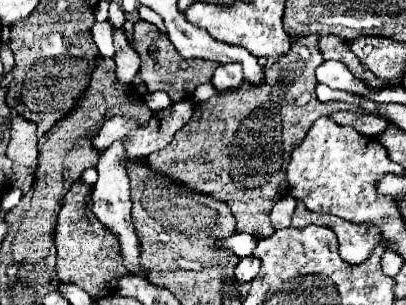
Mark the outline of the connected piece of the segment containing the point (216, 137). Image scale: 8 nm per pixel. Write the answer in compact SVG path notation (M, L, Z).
M301 36L301 38L295 38L295 40L293 40L293 46L291 46L291 50L289 50L287 54L283 54L273 66L263 68L263 72L265 72L263 84L243 82L243 86L237 88L237 90L233 90L233 92L215 94L215 96L209 98L207 102L195 104L193 120L191 120L185 128L181 128L179 136L173 138L173 142L171 142L167 148L163 148L161 152L149 156L149 158L147 158L147 164L153 166L155 170L163 172L165 176L171 176L171 178L175 178L175 180L185 182L187 188L195 188L197 192L205 192L207 196L213 196L213 198L225 202L225 204L229 206L229 210L233 212L235 220L237 220L237 232L247 232L247 234L251 234L251 236L255 236L255 238L267 238L267 236L271 236L275 230L273 230L273 226L269 224L269 212L271 212L271 208L275 206L275 202L279 202L281 198L285 198L285 196L289 194L289 186L287 186L287 180L285 180L285 168L287 168L287 164L289 164L289 156L291 156L293 148L297 148L297 144L301 144L301 140L305 138L305 136L301 136L301 132L309 132L309 128L313 126L313 122L315 122L317 118L321 118L321 116L331 116L333 112L339 112L339 110L351 110L351 112L357 112L357 114L365 114L365 110L363 110L361 106L351 106L351 104L343 103L342 107L341 103L341 107L339 104L337 107L337 102L332 102L332 104L321 104L321 102L317 100L317 94L315 94L315 86L317 86L317 80L315 80L315 68L323 62L323 60L321 60L321 54L317 52L317 40L319 40L319 36Z

